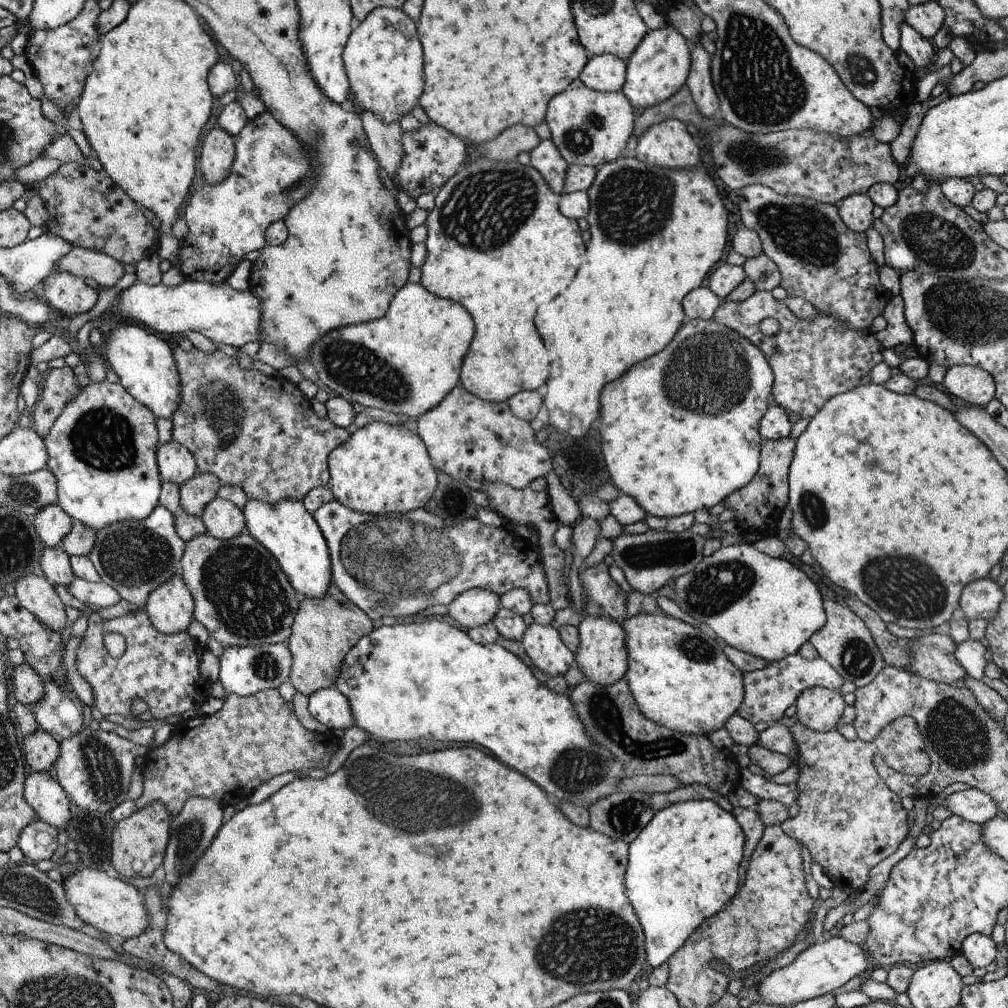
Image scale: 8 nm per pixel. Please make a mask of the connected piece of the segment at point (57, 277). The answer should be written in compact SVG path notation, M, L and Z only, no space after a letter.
M68 272L53 273L43 280L41 286L46 301L58 312L68 316L69 320L90 312L98 302L98 290L95 285Z

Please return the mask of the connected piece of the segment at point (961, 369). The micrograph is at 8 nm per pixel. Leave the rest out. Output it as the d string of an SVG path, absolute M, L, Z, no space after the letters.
M973 365L952 366L946 372L943 385L950 394L972 406L987 406L995 398L992 374Z

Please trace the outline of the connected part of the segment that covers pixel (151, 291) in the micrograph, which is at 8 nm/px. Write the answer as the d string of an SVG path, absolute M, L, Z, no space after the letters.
M186 280L178 286L154 286L137 282L135 285L118 292L117 306L112 304L111 315L123 318L122 322L140 324L154 330L165 338L187 336L190 332L201 333L216 343L240 348L249 342L258 342L261 322L261 298L250 290L234 290L228 282L210 284Z

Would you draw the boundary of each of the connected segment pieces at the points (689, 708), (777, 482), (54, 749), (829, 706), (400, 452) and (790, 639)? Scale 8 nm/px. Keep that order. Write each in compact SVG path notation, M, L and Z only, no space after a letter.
M650 608L624 620L622 628L626 632L628 650L629 670L625 678L629 680L630 692L638 704L638 710L646 718L671 730L696 736L707 735L725 728L726 720L737 713L738 708L742 706L744 680L740 668L736 668L728 660L722 644L697 626L686 624L664 613L655 613L650 611Z
M792 438L762 440L760 468L754 479L724 500L724 510L734 512L734 521L742 535L758 531L770 535L778 532L779 519L789 502L789 467L794 459L795 441Z
M39 728L24 738L24 754L32 771L53 774L54 764L60 756L60 744L56 738Z
M823 687L806 688L796 700L797 719L817 732L836 729L847 705L840 691Z
M372 421L364 428L353 432L350 440L334 448L327 459L329 486L333 499L350 507L350 510L370 516L408 514L426 506L437 488L437 470L432 467L430 456L422 438L409 427L392 426L388 422Z
M753 544L721 547L712 556L699 557L698 564L691 572L682 574L672 583L676 595L673 602L682 612L710 627L730 647L768 662L780 661L799 653L800 648L826 626L824 600L816 584L788 560L771 558L757 550Z

